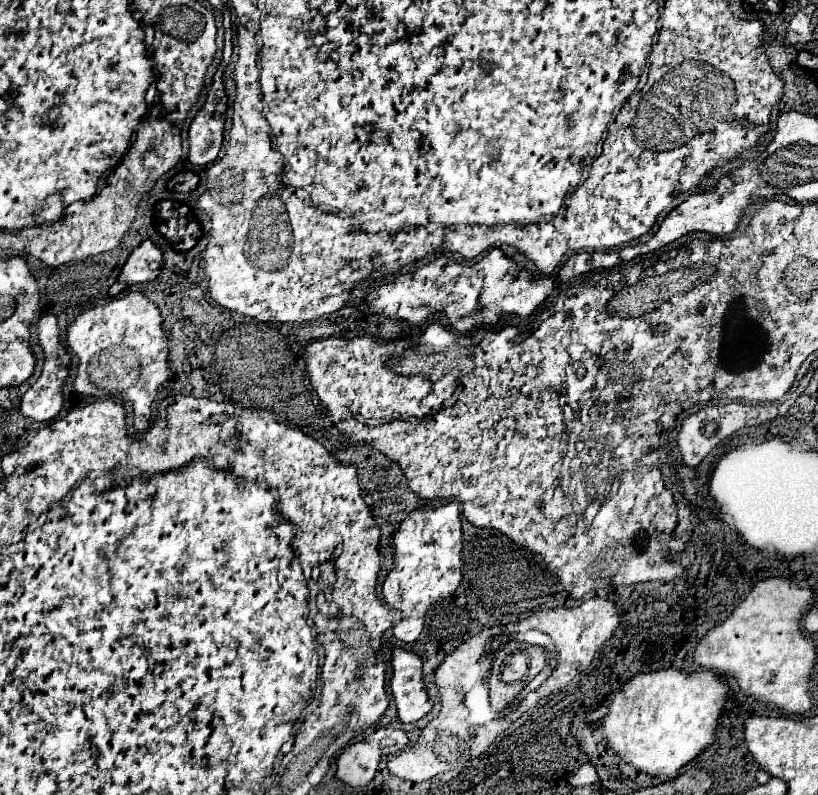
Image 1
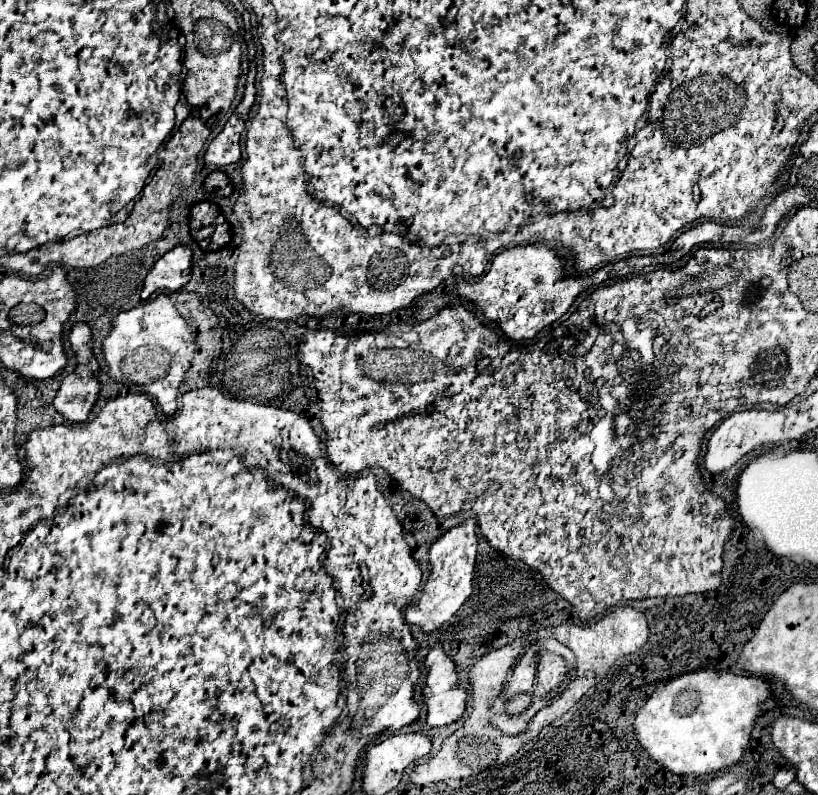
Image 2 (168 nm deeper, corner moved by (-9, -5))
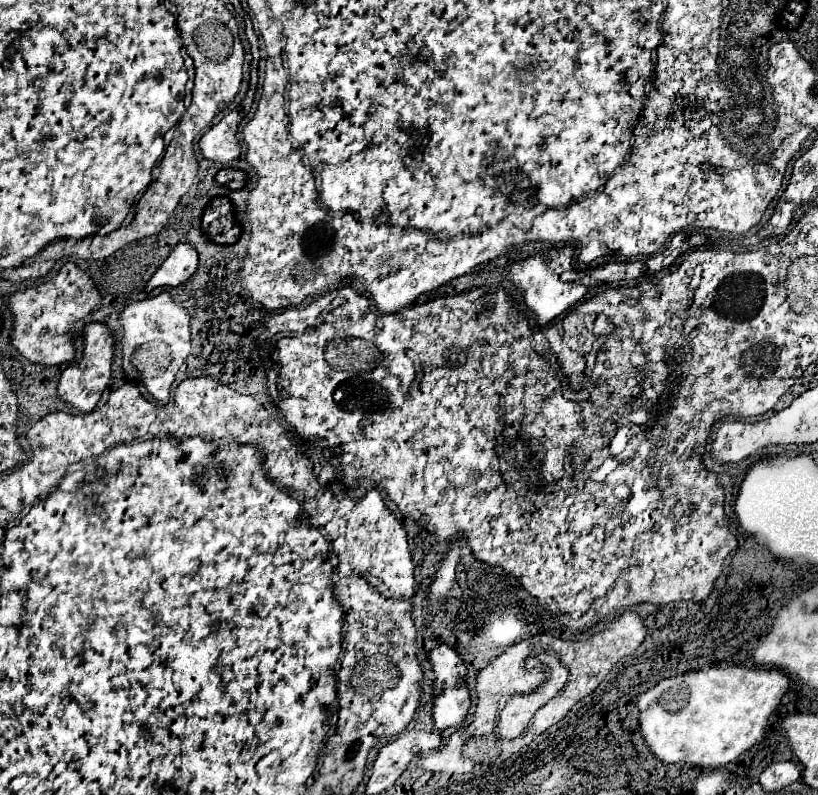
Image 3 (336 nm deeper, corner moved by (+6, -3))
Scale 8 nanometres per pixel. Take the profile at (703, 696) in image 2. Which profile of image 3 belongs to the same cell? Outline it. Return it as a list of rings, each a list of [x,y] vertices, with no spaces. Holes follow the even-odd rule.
[[[731,665],[725,669],[711,667],[701,671],[691,671],[663,679],[647,693],[639,697],[639,723],[641,735],[649,743],[651,751],[663,763],[693,763],[701,769],[719,767],[735,761],[741,753],[749,751],[753,745],[765,739],[765,729],[769,717],[781,705],[783,695],[789,691],[791,679],[779,669],[749,669],[741,665]]]

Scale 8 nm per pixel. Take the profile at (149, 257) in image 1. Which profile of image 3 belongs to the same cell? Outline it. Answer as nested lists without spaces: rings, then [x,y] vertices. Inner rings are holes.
[[[179,243],[171,251],[171,255],[163,261],[163,265],[153,273],[147,283],[147,291],[155,287],[177,287],[187,281],[199,265],[199,253],[189,243]]]

